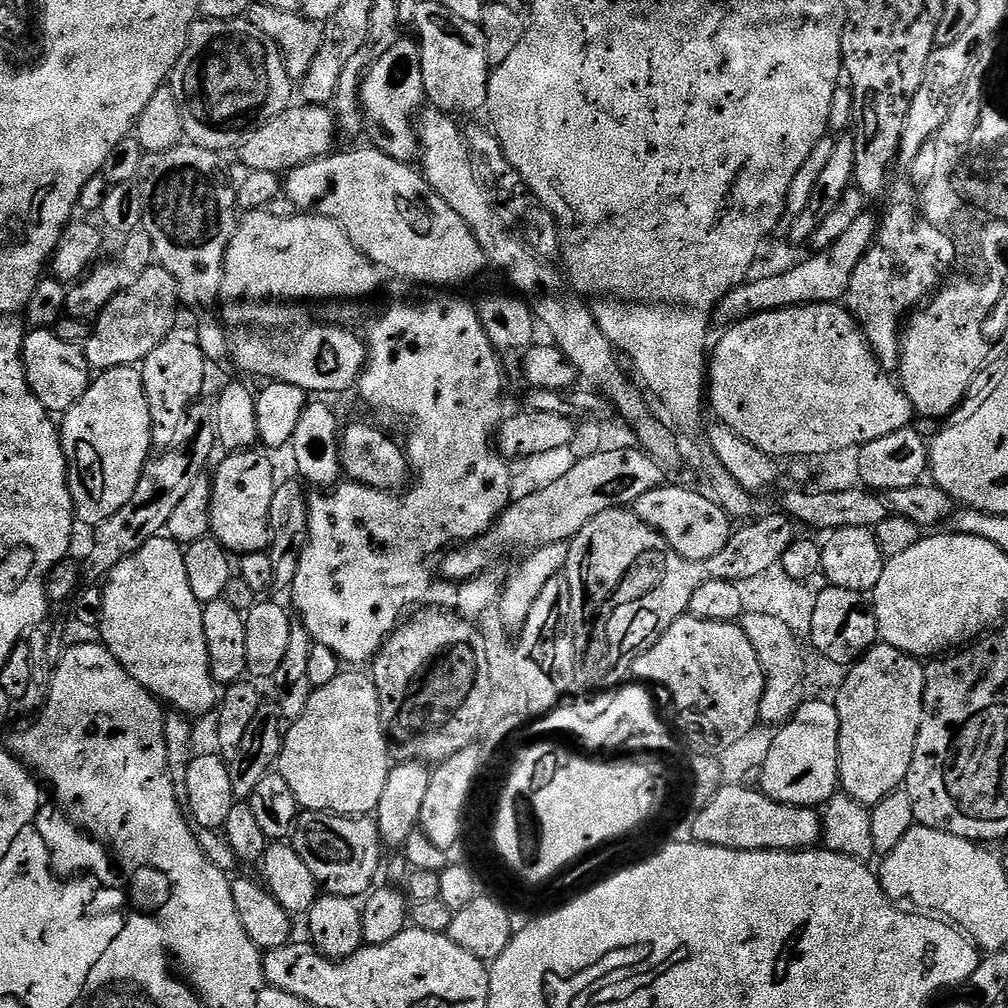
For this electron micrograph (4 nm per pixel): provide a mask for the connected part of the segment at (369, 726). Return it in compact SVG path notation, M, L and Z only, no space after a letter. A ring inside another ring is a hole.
M341 671L340 675L334 678L334 682L315 689L310 702L306 702L302 718L287 729L284 748L278 761L278 771L286 778L286 782L290 782L290 790L294 790L294 798L300 803L301 809L309 812L333 812L335 816L364 818L375 813L382 798L382 790L386 790L390 767L390 737L380 713L378 690L371 675L364 673L363 676L360 672L363 671Z

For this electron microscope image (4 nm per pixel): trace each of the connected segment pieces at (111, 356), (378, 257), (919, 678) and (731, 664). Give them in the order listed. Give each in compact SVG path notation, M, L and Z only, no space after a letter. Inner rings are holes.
M153 266L139 273L133 280L136 281L121 288L106 310L102 310L96 317L92 324L92 336L83 345L88 365L97 373L111 368L143 365L150 350L173 335L176 315L182 312L178 282L168 270Z
M365 146L365 148L356 148L353 152L333 151L327 156L306 162L302 166L292 169L287 173L286 179L282 184L283 195L290 198L290 202L294 202L294 206L301 213L311 214L314 216L325 216L334 222L338 222L338 226L342 226L342 230L350 238L350 242L354 242L354 246L358 249L367 260L372 260L377 268L393 272L396 276L405 276L408 280L413 280L416 284L433 284L436 288L456 288L459 284L468 284L471 280L476 280L483 274L484 268L489 267L488 257L485 256L482 246L478 246L478 238L474 238L473 231L470 230L466 222L446 205L442 197L428 184L423 175L419 171L415 172L412 164L403 164L394 158L390 158L386 154L379 152L377 148Z
M877 642L847 669L845 684L835 693L840 723L840 788L843 795L859 804L875 806L907 781L924 721L924 669L917 657Z
M691 614L679 616L662 634L658 643L643 652L632 664L631 675L637 676L640 682L646 680L664 680L672 692L676 692L676 700L680 700L680 708L684 712L692 712L700 724L708 724L714 730L717 741L730 745L746 738L758 727L760 708L763 706L764 672L762 663L758 660L758 653L753 643L746 636L746 632L739 623L715 624Z

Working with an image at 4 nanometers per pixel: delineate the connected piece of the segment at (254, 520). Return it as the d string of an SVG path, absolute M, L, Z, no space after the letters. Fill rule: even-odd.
M245 450L225 455L225 460L216 468L216 476L212 481L212 530L211 535L229 553L263 552L269 547L270 502L274 502L274 494L278 487L276 472L272 469L272 460L260 450Z

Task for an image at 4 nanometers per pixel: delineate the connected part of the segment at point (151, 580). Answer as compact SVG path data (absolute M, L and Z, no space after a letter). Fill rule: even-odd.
M167 535L147 540L137 552L130 554L106 577L103 585L104 613L98 629L105 648L118 658L118 662L136 681L159 698L169 709L185 717L204 716L218 704L218 685L212 678L210 658L206 650L206 630L202 626L204 605L194 598L190 578L186 578L185 549Z

